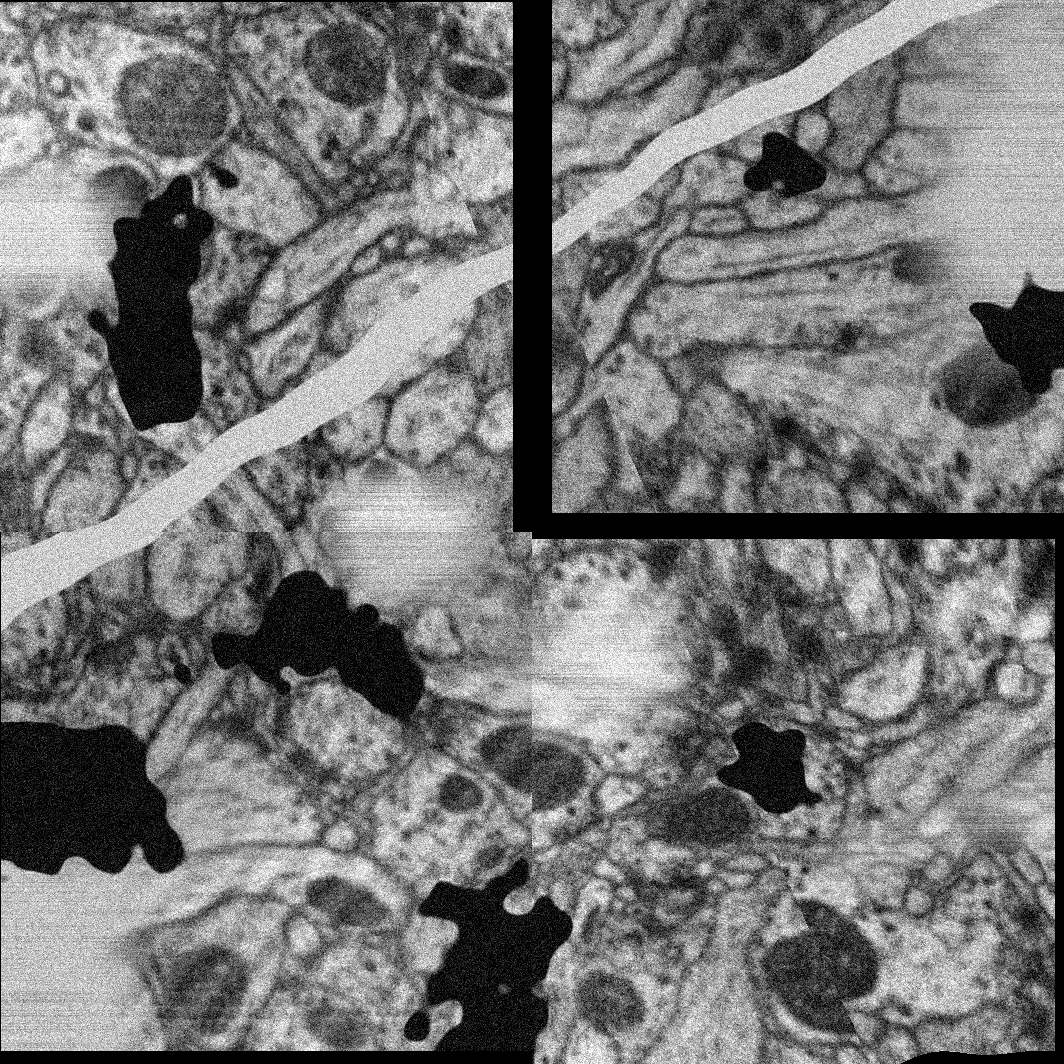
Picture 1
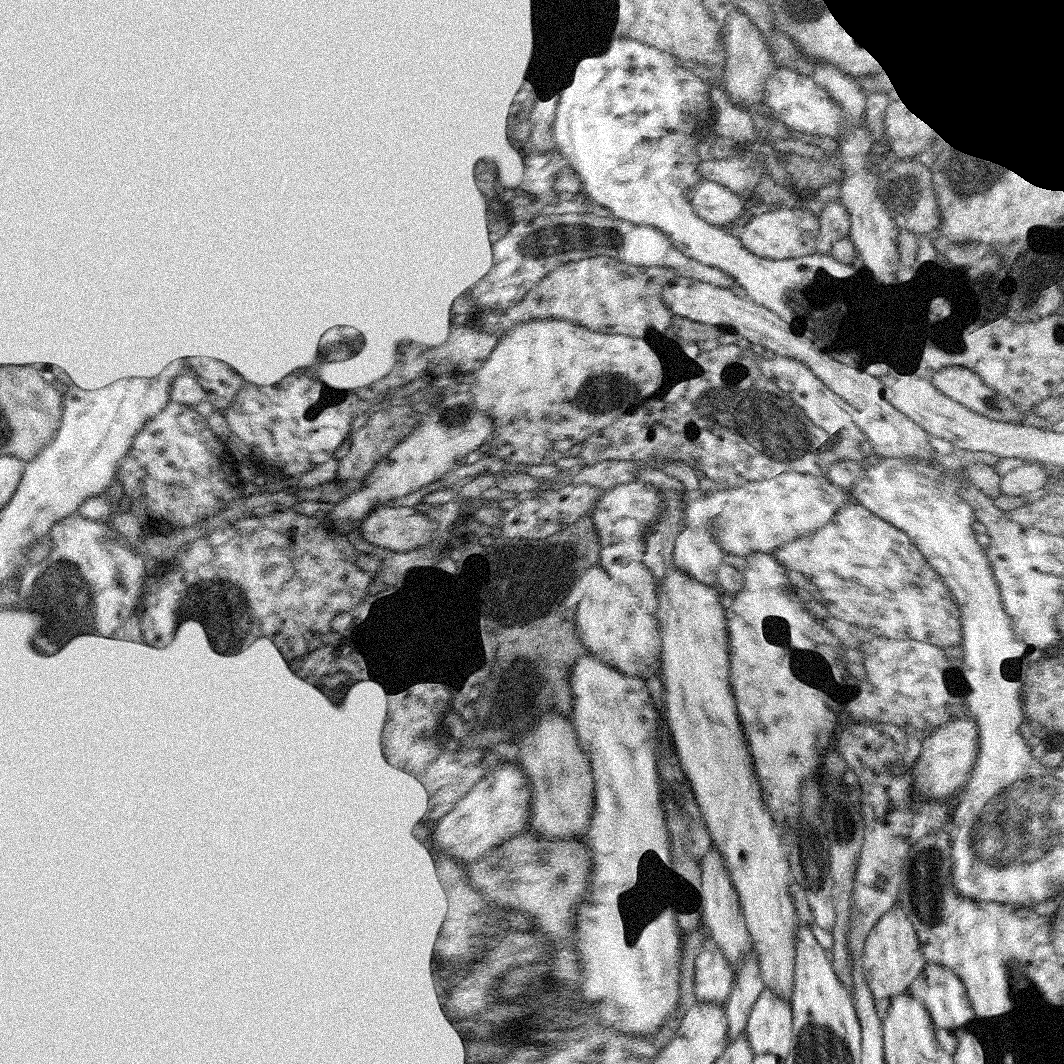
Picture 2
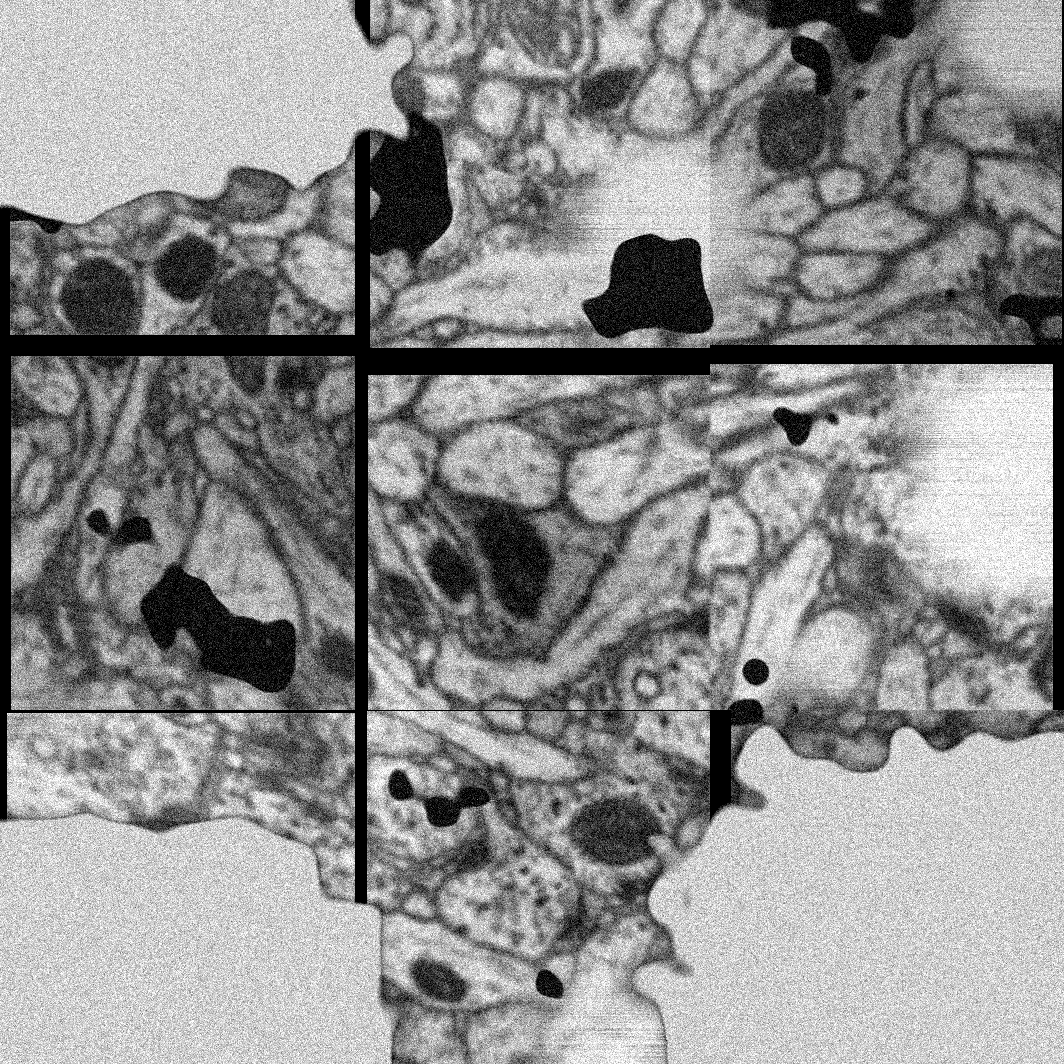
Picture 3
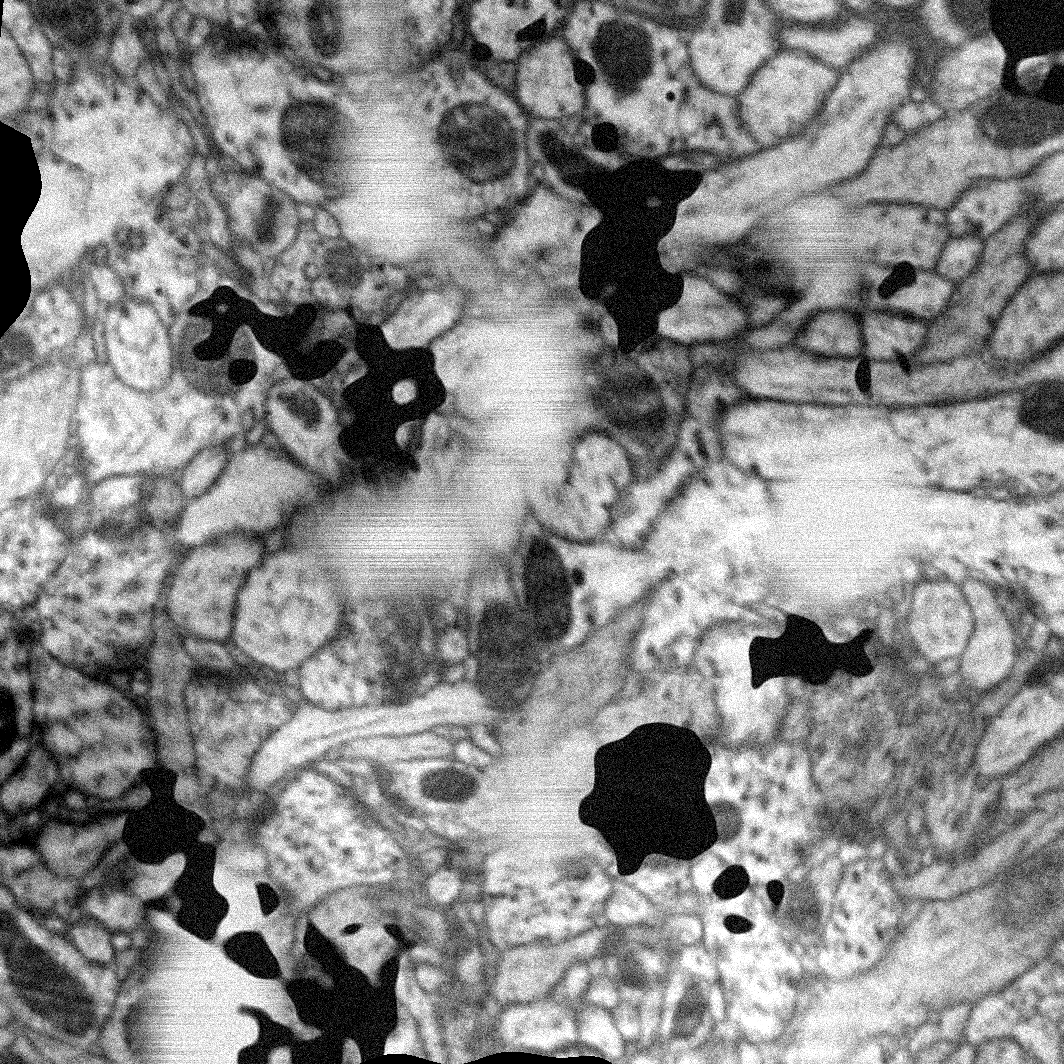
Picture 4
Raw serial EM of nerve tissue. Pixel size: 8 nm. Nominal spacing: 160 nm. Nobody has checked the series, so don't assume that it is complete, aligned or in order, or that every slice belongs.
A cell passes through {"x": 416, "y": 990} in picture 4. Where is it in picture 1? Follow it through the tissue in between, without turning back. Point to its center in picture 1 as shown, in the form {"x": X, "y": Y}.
{"x": 304, "y": 941}

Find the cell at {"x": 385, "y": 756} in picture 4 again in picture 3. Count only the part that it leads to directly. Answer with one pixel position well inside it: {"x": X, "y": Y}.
{"x": 380, "y": 734}

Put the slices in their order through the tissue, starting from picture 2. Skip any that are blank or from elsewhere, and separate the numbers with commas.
2, 3, 1, 4

